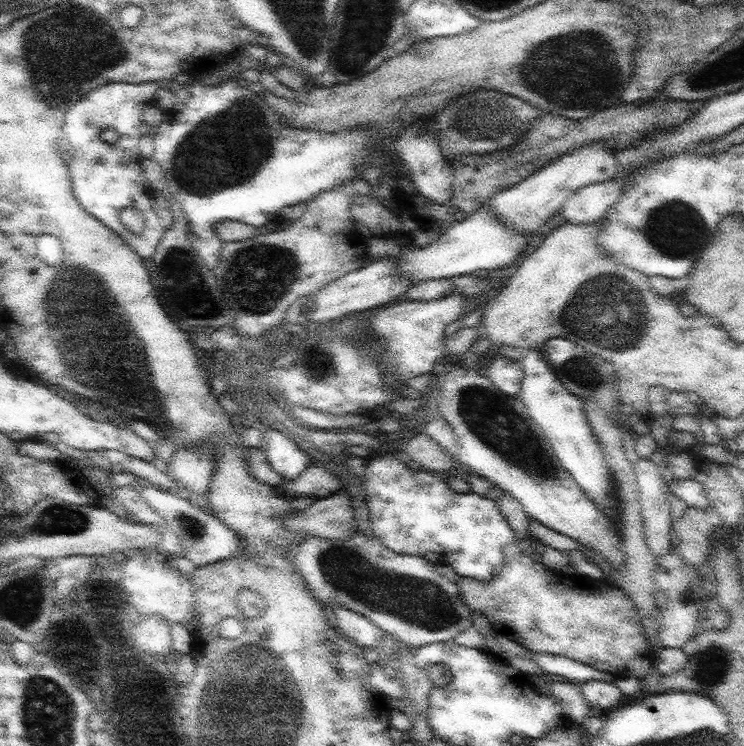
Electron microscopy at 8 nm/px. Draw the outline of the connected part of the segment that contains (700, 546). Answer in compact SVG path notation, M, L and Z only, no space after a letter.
M688 507L675 525L682 560L688 566L704 569L703 564L711 548L710 536L714 530L709 515L701 508Z

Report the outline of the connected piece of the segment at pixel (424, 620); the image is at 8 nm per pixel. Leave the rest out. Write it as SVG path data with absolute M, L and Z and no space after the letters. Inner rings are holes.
M356 531L355 535L348 539L308 537L301 545L290 547L285 556L293 562L307 582L308 588L324 603L325 608L337 604L364 615L386 633L390 632L394 639L404 641L410 648L445 643L473 625L471 610L462 599L460 588L457 583L438 572L438 563L429 561L424 556L394 552L374 535L365 536Z

